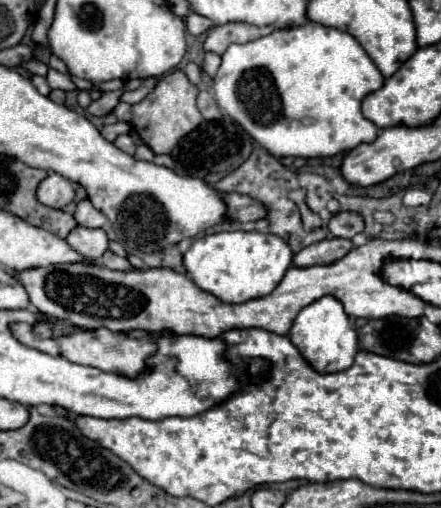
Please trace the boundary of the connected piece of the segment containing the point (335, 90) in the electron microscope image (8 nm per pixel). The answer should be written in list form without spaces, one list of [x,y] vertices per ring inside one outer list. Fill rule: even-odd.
[[[308,22],[288,30],[274,30],[246,44],[230,46],[214,78],[214,98],[218,106],[272,156],[326,158],[348,152],[362,142],[374,142],[378,126],[362,116],[360,106],[364,96],[378,90],[382,84],[384,78],[380,70],[354,36],[318,22]]]

